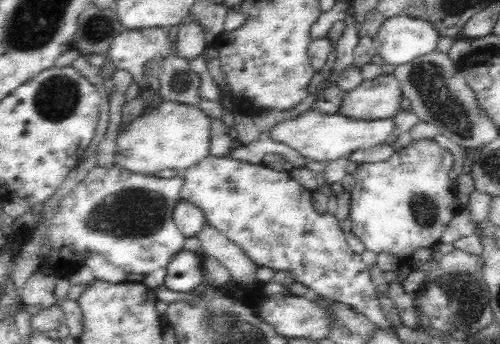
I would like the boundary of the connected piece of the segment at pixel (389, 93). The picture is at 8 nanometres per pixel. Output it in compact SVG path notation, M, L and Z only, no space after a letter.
M380 74L348 91L339 113L354 119L393 118L402 110L403 94L393 74Z

